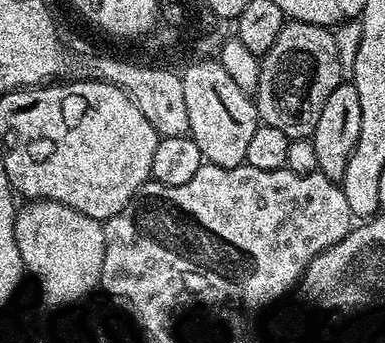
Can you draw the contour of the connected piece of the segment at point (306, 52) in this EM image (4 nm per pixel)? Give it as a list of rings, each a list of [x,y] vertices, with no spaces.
[[[286,22],[285,27],[279,29],[279,37],[275,37],[275,45],[271,45],[269,52],[260,56],[260,60],[259,81],[255,92],[260,122],[275,125],[275,129],[287,133],[290,140],[310,138],[315,124],[319,122],[319,113],[322,112],[327,97],[331,97],[331,92],[343,81],[339,65],[339,49],[335,49],[333,31],[314,23]]]

